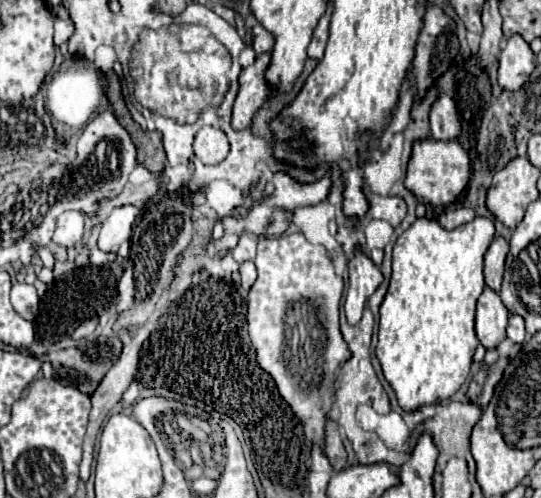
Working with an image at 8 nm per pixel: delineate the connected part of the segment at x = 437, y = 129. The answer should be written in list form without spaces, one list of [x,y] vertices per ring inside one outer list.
[[[442,93],[430,109],[430,127],[434,139],[454,139],[461,134],[461,121],[456,115],[454,101]]]

